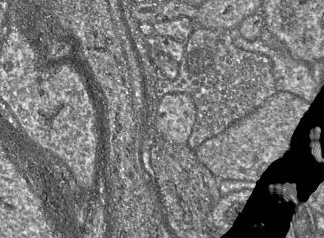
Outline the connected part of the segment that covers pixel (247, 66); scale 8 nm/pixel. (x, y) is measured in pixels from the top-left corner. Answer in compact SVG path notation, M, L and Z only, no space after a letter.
M196 28L184 44L178 76L174 80L158 79L156 82L157 99L169 93L187 93L192 97L196 119L187 141L192 151L249 115L277 92L271 60L265 55L237 48L232 40L226 30Z

